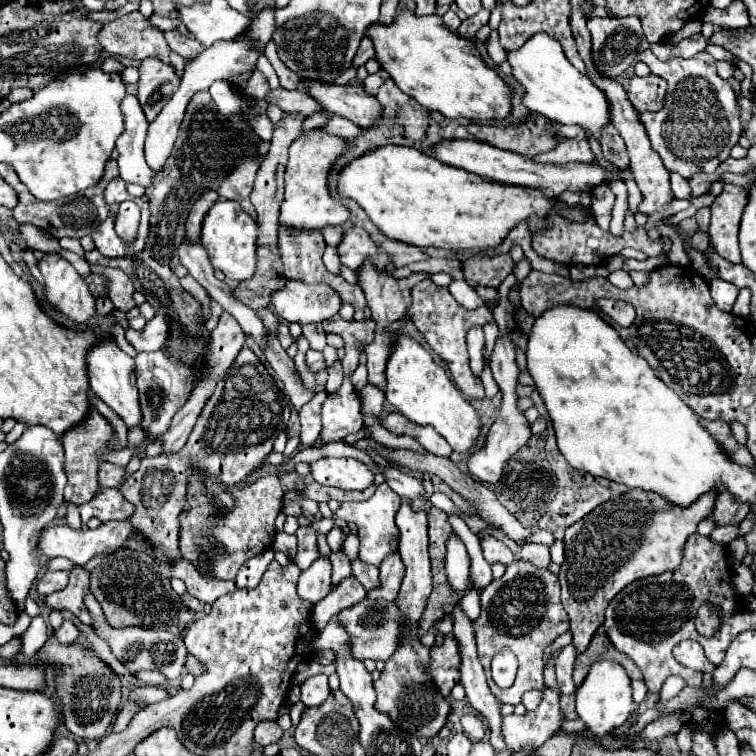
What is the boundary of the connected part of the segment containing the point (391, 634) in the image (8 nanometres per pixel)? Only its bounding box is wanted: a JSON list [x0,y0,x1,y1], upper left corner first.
[340,598,404,662]

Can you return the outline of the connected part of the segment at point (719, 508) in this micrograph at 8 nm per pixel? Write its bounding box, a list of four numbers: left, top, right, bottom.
[712,494,748,526]

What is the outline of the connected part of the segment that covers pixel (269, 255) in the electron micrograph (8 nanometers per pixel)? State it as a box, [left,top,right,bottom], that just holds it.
[234,114,302,310]

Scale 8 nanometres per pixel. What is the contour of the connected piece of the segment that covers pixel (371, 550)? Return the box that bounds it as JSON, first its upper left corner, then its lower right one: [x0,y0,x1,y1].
[334,482,400,566]

